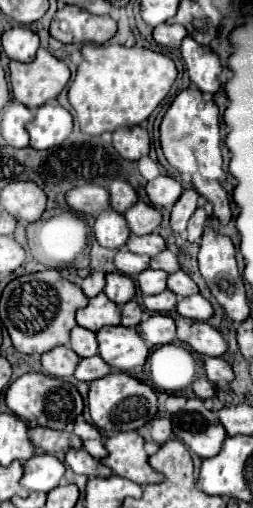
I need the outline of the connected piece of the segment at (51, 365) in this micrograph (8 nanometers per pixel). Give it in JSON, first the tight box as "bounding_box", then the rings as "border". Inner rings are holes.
{"bounding_box":[42,345,80,379],"border":[[[68,345],[56,347],[56,349],[42,355],[44,373],[48,373],[52,377],[62,377],[62,379],[74,375],[78,361],[80,361],[80,357]]]}

